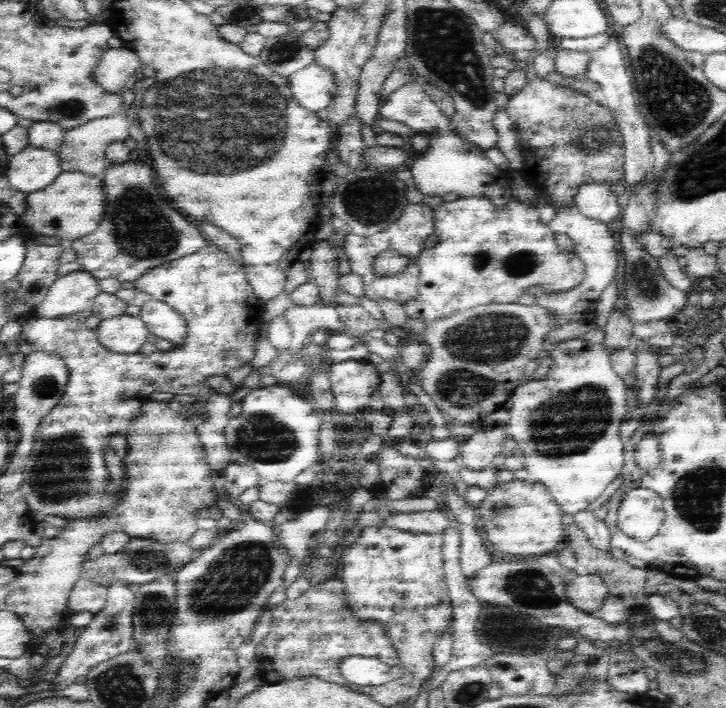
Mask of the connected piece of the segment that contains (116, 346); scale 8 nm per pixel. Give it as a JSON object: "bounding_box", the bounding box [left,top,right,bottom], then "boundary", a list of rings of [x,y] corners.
{"bounding_box":[95,314,150,354],"boundary":[[[127,314],[101,321],[95,332],[104,347],[122,354],[138,353],[150,336],[142,317]]]}

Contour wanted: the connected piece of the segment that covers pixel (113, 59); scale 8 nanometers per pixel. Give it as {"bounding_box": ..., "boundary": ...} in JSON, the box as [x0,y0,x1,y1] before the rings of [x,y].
{"bounding_box":[91,46,142,95],"boundary":[[[107,46],[91,77],[104,92],[119,95],[125,89],[128,78],[142,66],[139,56],[130,49]]]}

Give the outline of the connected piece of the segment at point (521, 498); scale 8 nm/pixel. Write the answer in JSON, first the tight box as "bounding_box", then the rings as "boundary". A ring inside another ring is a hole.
{"bounding_box":[476,480,564,559],"boundary":[[[527,480],[500,484],[494,492],[476,506],[477,527],[484,532],[484,539],[495,556],[514,555],[518,559],[535,554],[553,553],[564,541],[564,511],[555,503],[550,491],[539,482]]]}

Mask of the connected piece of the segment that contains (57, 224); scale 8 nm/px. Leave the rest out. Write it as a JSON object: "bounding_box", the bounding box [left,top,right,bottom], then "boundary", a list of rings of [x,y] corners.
{"bounding_box":[21,172,106,240],"boundary":[[[66,172],[47,188],[27,196],[28,212],[21,224],[36,234],[62,240],[78,240],[96,232],[106,212],[105,180],[103,176],[88,176],[84,172]]]}

